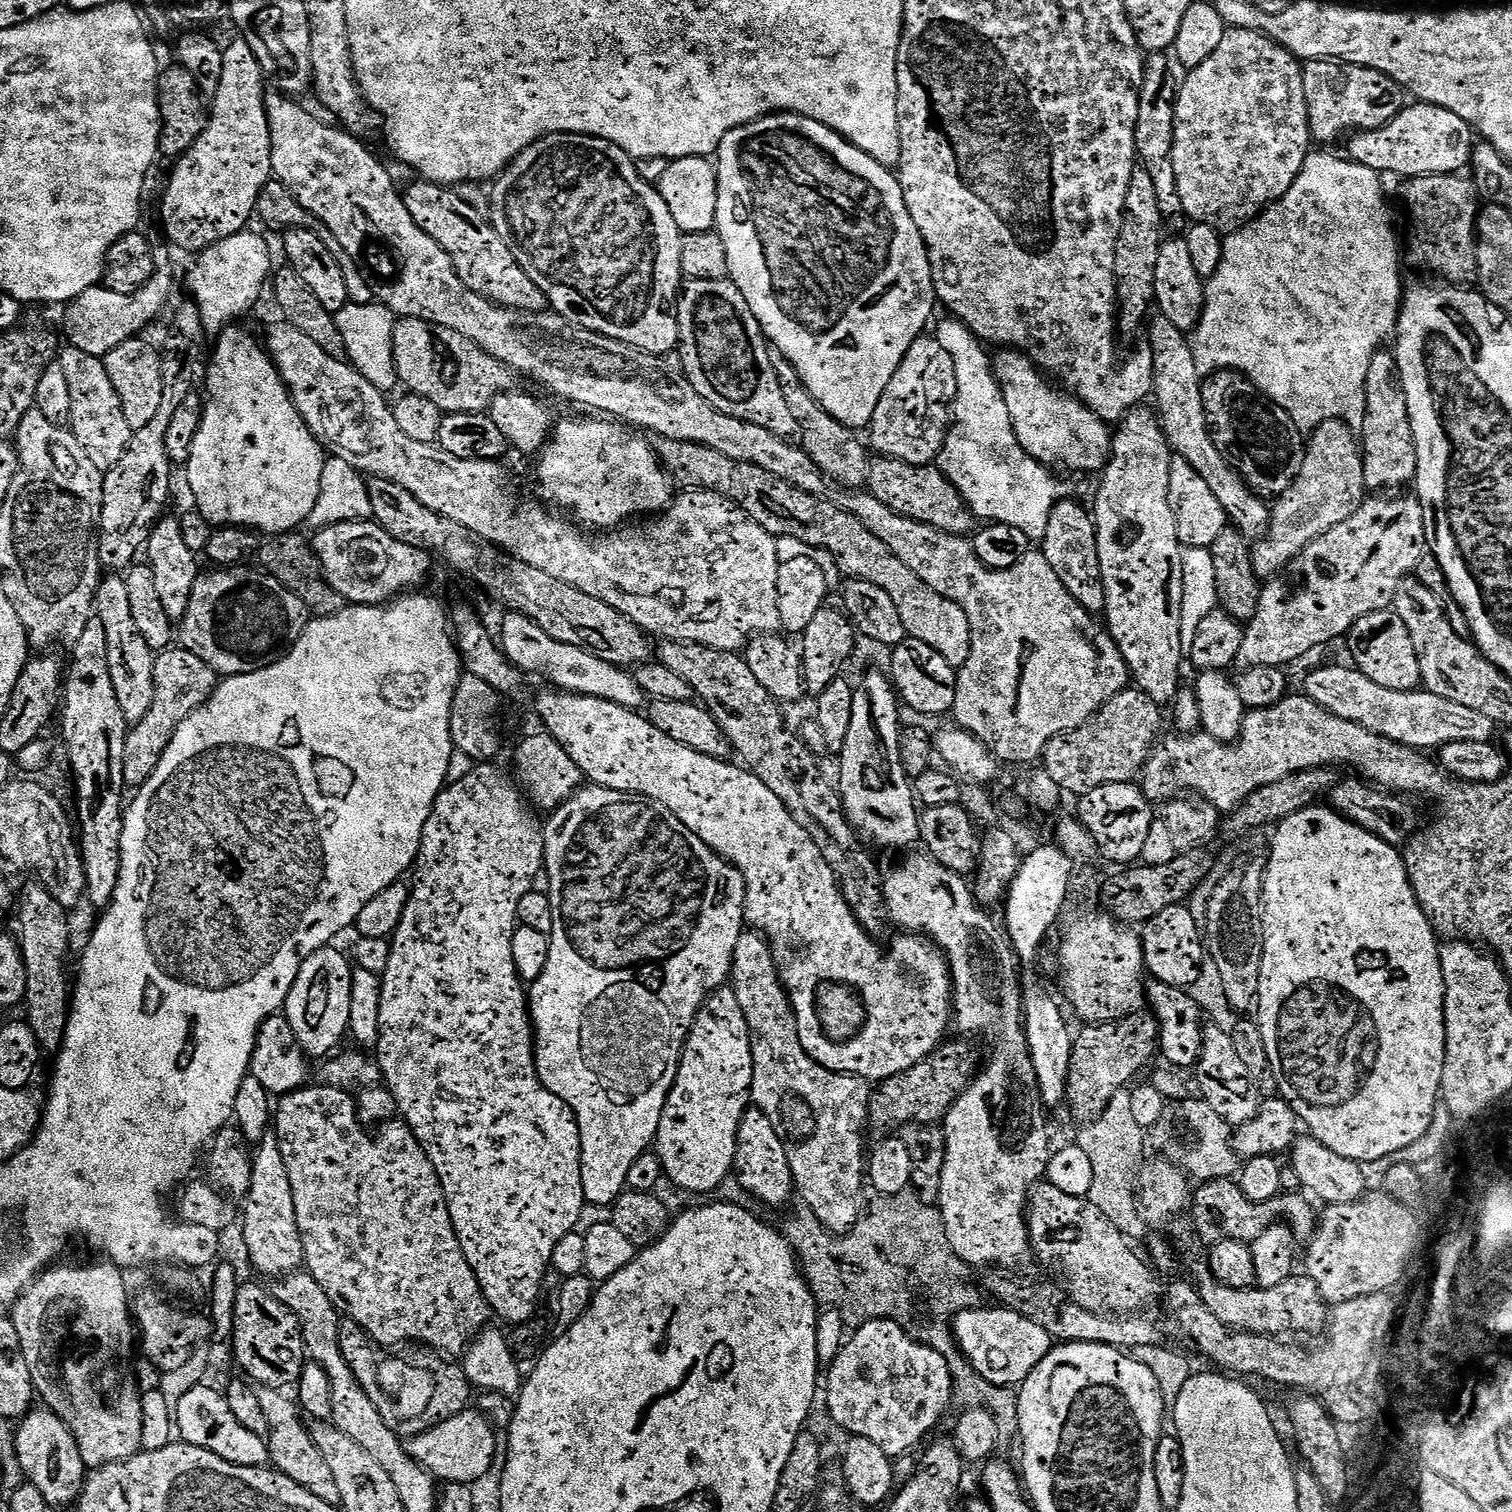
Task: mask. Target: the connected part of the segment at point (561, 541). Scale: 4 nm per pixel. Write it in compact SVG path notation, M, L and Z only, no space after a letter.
M287 322L279 323L268 332L266 351L276 363L298 414L331 455L342 458L342 462L350 462L350 466L357 468L365 477L377 476L402 486L402 490L410 490L410 494L414 494L422 506L434 510L434 514L466 526L466 530L495 544L513 560L534 566L534 570L543 570L558 578L558 582L566 582L566 586L574 586L582 590L582 594L590 594L590 598L598 598L598 602L614 606L614 610L626 614L626 618L653 637L701 644L723 652L740 652L752 637L781 631L777 537L762 530L758 522L748 519L733 500L727 500L717 492L684 490L663 512L645 519L641 528L624 526L607 534L592 535L585 534L579 527L571 528L566 521L551 516L543 503L520 504L516 508L503 463L454 458L454 454L446 454L446 450L436 444L414 442L414 438L398 430L398 422L392 413L393 405L384 401L385 393L373 386L347 359L339 360L326 354L326 350L322 350L322 346L318 346L318 342L313 342L307 334L302 334L302 330Z

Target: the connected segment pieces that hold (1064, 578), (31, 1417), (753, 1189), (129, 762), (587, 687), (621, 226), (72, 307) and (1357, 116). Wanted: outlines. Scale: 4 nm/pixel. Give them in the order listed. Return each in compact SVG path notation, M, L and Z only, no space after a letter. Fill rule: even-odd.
M1069 498L1057 502L1050 516L1050 526L1042 541L1042 551L1046 562L1054 566L1054 574L1066 586L1068 591L1079 604L1093 614L1104 612L1106 606L1106 590L1102 582L1102 568L1099 566L1098 550L1100 541L1096 539L1096 526L1093 513L1075 504Z
M29 1411L28 1415L19 1421L20 1426L18 1424L15 1429L16 1450L23 1479L34 1487L47 1490L46 1499L49 1505L75 1505L80 1498L80 1491L84 1489L86 1461L78 1450L72 1431L65 1424L50 1411L36 1411ZM51 1484L56 1484L57 1489L49 1490Z
M755 1106L749 1107L740 1123L732 1171L734 1180L737 1180L750 1195L757 1196L768 1204L780 1204L788 1195L793 1195L794 1185L790 1158L786 1158L786 1146L782 1146L782 1138L767 1114Z
M169 646L157 651L155 657L154 670L150 677L152 705L142 722L131 725L126 755L122 757L124 786L128 790L138 790L150 779L166 746L170 746L178 726L182 726L182 722L190 718L194 710L198 710L211 698L218 683L216 671L206 666L206 662L198 658L198 654L190 654L190 650L182 646Z
M509 611L508 617L500 624L498 643L506 659L513 668L525 673L537 672L549 680L551 687L566 692L576 692L580 696L593 696L603 700L613 700L624 708L639 709L645 703L644 691L638 686L635 675L631 671L619 668L616 664L602 662L602 658L594 658L585 648L570 646L566 642L558 642L542 630L530 618L520 612Z
M559 132L553 136L542 138L534 142L521 155L517 156L495 181L496 189L492 192L492 217L490 223L495 228L502 242L510 246L510 254L526 270L530 282L542 290L542 294L548 299L551 311L557 316L565 316L571 324L579 324L586 330L594 330L606 338L614 338L618 342L626 342L638 350L648 352L651 356L661 358L667 357L668 351L675 349L680 343L680 327L676 316L676 305L682 291L682 273L680 270L680 259L682 258L682 233L678 222L670 215L670 209L661 198L659 191L648 184L641 187L627 176L622 168L626 163L624 151L620 148L613 148L602 138L593 136L575 136L569 132Z
M164 266L157 267L156 273L146 282L146 286L139 288L134 294L114 294L114 290L103 286L97 286L78 294L78 298L68 301L64 312L64 332L68 335L67 343L73 348L82 350L82 354L94 354L104 357L114 346L122 346L122 342L139 337L140 332L151 320L156 320L160 316L160 311L168 304L168 299L172 296L172 272Z
M1310 60L1303 65L1303 69L1302 86L1306 90L1308 125L1312 131L1312 139L1317 145L1332 146L1328 144L1335 142L1339 132L1348 134L1353 130L1386 126L1406 107L1404 89L1378 70L1370 70L1353 64L1342 64L1335 60Z

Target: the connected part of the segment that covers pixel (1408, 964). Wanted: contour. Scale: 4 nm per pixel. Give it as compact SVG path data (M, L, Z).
M1320 807L1304 808L1298 814L1290 814L1290 818L1274 828L1276 837L1272 840L1270 891L1266 896L1266 935L1262 958L1264 970L1258 997L1258 1023L1262 1030L1262 1042L1266 1042L1266 1054L1270 1054L1274 1078L1278 1078L1279 1099L1289 1104L1301 1125L1305 1129L1309 1128L1310 1136L1322 1146L1362 1165L1404 1150L1422 1138L1432 1124L1435 1102L1440 1099L1446 1046L1444 983L1436 968L1436 955L1440 953L1441 945L1432 923L1426 918L1414 894L1401 849L1388 845L1382 837L1347 820L1332 807Z

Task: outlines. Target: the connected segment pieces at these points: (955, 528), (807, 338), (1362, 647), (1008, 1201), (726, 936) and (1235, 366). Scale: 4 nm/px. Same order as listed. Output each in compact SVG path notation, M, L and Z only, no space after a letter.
M882 456L869 463L866 488L874 498L878 498L878 502L886 502L890 510L906 518L914 518L926 526L934 526L955 536L968 536L973 531L973 512L939 467L907 464Z
M777 112L730 130L726 138L722 138L716 164L716 181L718 210L715 231L726 246L728 276L738 286L738 290L742 290L742 298L746 298L754 318L758 318L760 329L764 331L771 347L782 350L782 354L799 374L806 390L810 390L810 394L820 403L822 410L826 410L826 414L838 418L838 422L853 430L867 429L906 350L910 350L914 341L920 339L927 329L924 327L927 326L932 311L938 308L928 251L918 226L914 226L914 218L910 218L910 210L906 210L897 173L891 168L883 168L877 160L870 158L870 154L858 150L858 146L830 130L830 126L822 126L822 122L814 122L814 118L806 118L793 112Z
M1377 610L1374 614L1366 614L1362 618L1358 618L1358 622L1346 637L1346 643L1348 643L1349 650L1352 651L1353 662L1351 661L1351 663L1354 665L1355 671L1370 678L1370 682L1395 692L1414 692L1421 687L1418 654L1414 650L1414 642L1410 642L1410 630L1406 630L1406 622L1402 622L1402 618L1398 618L1395 610L1388 610L1388 612Z
M927 854L921 856L912 856L909 860L904 860L892 873L885 875L882 880L884 889L884 901L888 907L888 915L893 925L901 924L901 929L907 930L912 934L919 934L932 941L937 948L941 949L948 961L949 970L952 975L952 990L954 993L954 1028L960 1034L967 1034L972 1038L980 1038L976 1036L985 1036L992 1043L992 1057L987 1057L986 1063L981 1067L978 1075L970 1085L960 1095L952 1108L943 1118L942 1135L946 1142L946 1162L942 1166L942 1186L940 1187L939 1210L944 1219L946 1226L946 1238L950 1238L950 1246L954 1250L954 1254L958 1254L958 1258L962 1258L965 1264L975 1266L975 1264L996 1264L997 1269L1012 1270L1015 1264L1023 1262L1027 1256L1030 1256L1030 1241L1028 1239L1028 1218L1026 1209L1028 1206L1028 1197L1033 1188L1045 1179L1045 1172L1050 1157L1050 1149L1048 1150L1048 1120L1044 1117L1046 1107L1039 1092L1038 1078L1035 1076L1034 1063L1031 1061L1031 1052L1028 1049L1027 1034L1024 1028L1024 1008L1023 994L1020 989L1021 967L1017 961L1016 953L1009 943L1009 938L1002 931L1001 925L995 924L989 914L980 904L977 903L975 897L972 896L972 889L969 887L969 881L965 879L961 873L946 870L946 866L942 866L937 860L932 859Z
M584 786L581 787L579 791L573 793L560 808L553 811L547 818L549 818L549 820L546 820L546 823L543 825L544 868L546 869L546 876L548 872L548 887L546 887L546 893L553 910L553 930L549 934L548 945L550 946L550 954L546 962L546 970L542 970L542 974L538 979L531 981L530 991L528 992L528 1003L530 1005L530 1015L534 1029L536 1073L540 1081L546 1086L546 1090L550 1090L558 1098L562 1098L562 1102L566 1102L570 1106L571 1112L575 1115L576 1121L578 1122L580 1173L582 1174L582 1188L585 1201L591 1207L594 1205L608 1208L611 1207L612 1204L615 1203L617 1197L625 1191L630 1166L634 1164L642 1153L646 1152L655 1143L658 1122L662 1118L662 1110L666 1106L666 1098L670 1094L670 1090L674 1086L676 1075L678 1074L680 1053L684 1051L684 1039L688 1037L688 1031L691 1030L692 1024L696 1020L696 1015L700 1012L700 1007L704 1005L702 1001L696 1000L696 992L710 992L710 989L715 990L717 988L723 988L729 983L732 974L732 959L734 958L736 943L746 924L744 918L744 879L739 870L737 870L732 863L722 859L710 846L706 846L702 842L702 838L698 838L698 834L694 834L686 826L682 826L682 822L678 818L674 818L674 814L670 814L670 810L666 810L666 806L662 806L660 800L651 800L649 796L637 796L634 792L619 792L618 790L610 790L609 788L601 788L599 786Z
M1316 150L1313 151L1302 166L1302 170L1298 174L1298 178L1294 182L1294 186L1290 186L1290 190L1276 204L1271 204L1265 212L1261 212L1255 220L1251 220L1249 224L1236 232L1227 233L1223 237L1224 241L1224 257L1218 266L1218 270L1214 275L1207 277L1206 289L1204 292L1204 313L1200 315L1200 323L1196 325L1190 336L1192 352L1196 356L1196 365L1201 374L1211 374L1217 370L1231 370L1240 373L1241 376L1248 377L1252 385L1256 387L1256 391L1260 392L1268 400L1273 400L1278 406L1282 406L1282 410L1286 410L1289 420L1301 430L1314 430L1322 422L1327 420L1342 420L1349 428L1360 430L1364 427L1364 415L1366 414L1366 374L1370 374L1370 360L1374 358L1374 354L1381 351L1384 339L1391 337L1396 331L1396 321L1400 319L1400 310L1402 307L1402 287L1400 288L1400 256L1402 260L1402 248L1396 245L1396 236L1392 233L1392 216L1388 213L1388 204L1384 201L1384 184L1381 173L1370 170L1361 164L1355 164L1353 160L1345 158L1343 155L1331 156L1331 151Z

